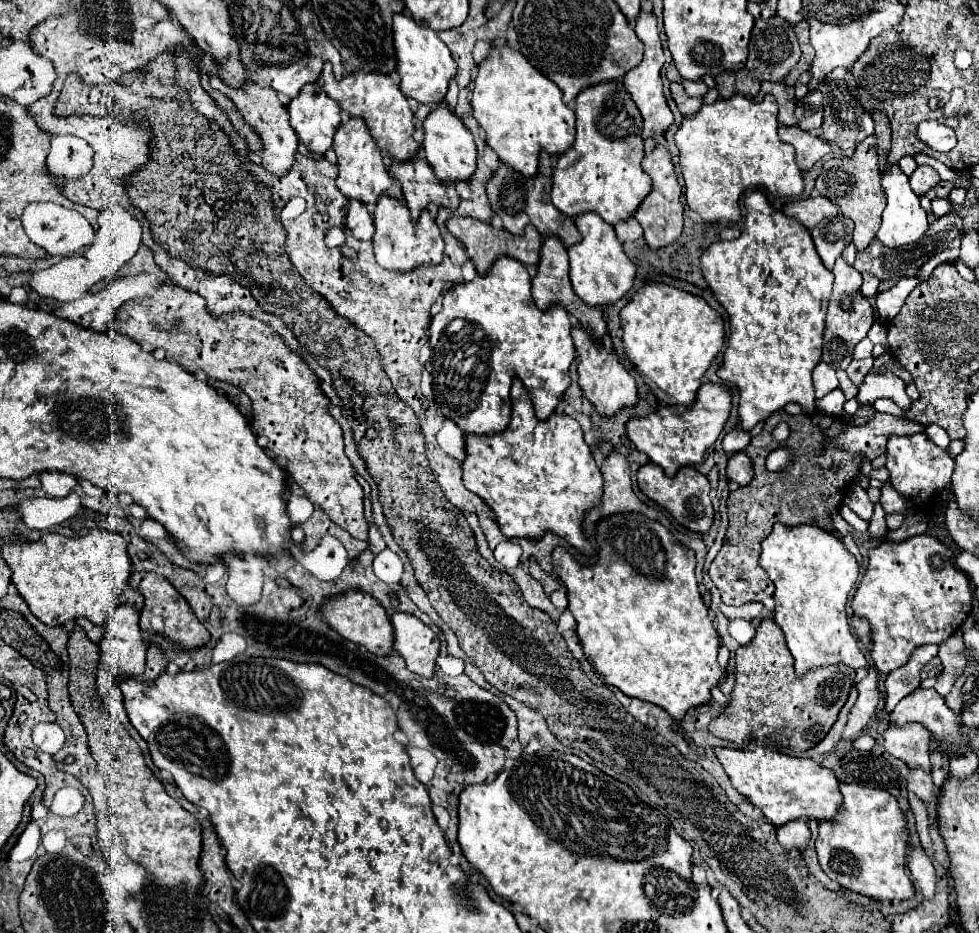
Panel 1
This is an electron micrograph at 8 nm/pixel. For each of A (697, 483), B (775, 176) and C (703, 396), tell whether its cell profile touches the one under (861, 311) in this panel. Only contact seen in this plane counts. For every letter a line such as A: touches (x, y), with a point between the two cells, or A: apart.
A: apart
B: apart
C: apart

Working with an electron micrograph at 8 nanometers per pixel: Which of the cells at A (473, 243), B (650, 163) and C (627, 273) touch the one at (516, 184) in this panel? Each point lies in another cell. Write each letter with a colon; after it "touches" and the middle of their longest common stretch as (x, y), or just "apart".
A: touches (524, 230)
B: apart
C: touches (579, 233)

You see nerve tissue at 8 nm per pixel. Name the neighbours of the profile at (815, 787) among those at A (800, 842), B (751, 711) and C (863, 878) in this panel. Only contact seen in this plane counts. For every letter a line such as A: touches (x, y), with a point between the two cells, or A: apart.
A: touches (791, 820)
B: touches (750, 740)
C: touches (840, 805)

